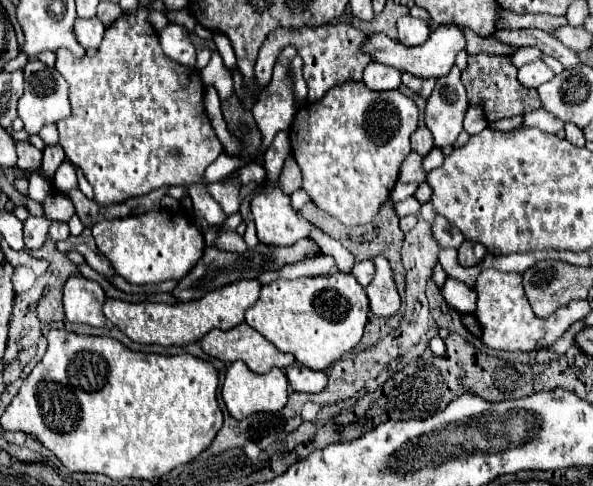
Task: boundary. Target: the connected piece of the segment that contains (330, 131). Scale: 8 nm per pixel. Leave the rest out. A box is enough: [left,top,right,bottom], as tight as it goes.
[289,82,419,226]

